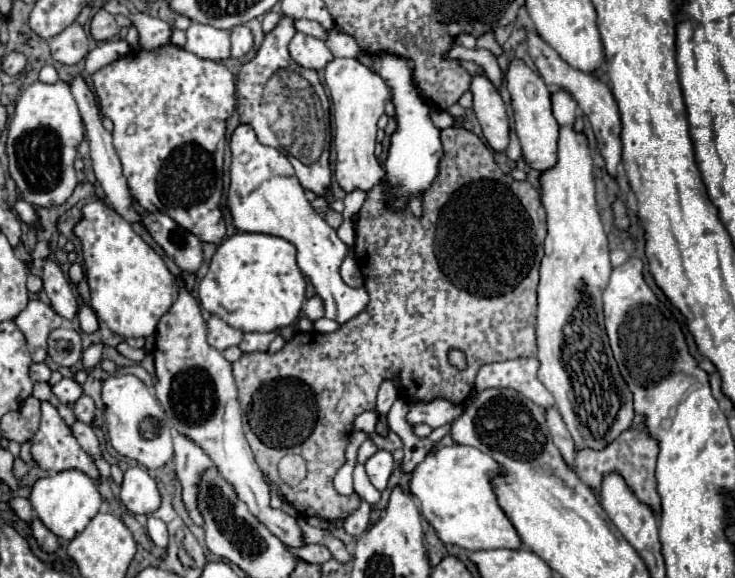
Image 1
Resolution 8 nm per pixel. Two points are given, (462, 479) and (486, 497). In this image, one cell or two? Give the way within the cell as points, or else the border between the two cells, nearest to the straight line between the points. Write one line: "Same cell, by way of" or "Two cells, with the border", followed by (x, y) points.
Same cell, by way of (461, 485)

